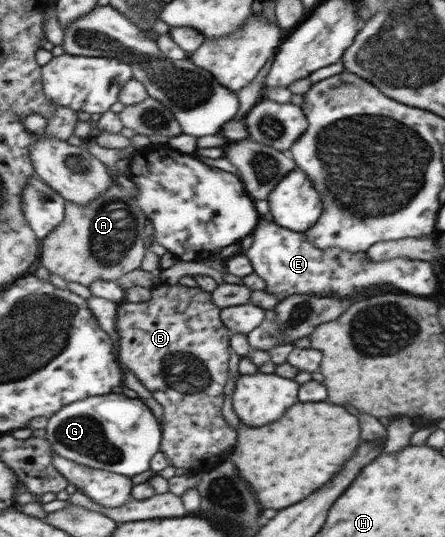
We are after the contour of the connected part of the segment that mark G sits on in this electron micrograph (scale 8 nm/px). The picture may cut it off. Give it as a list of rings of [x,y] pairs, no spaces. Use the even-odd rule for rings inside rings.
[[[108,393],[103,396],[91,396],[67,404],[61,411],[49,417],[44,427],[44,439],[50,444],[51,450],[57,455],[74,461],[79,465],[86,465],[91,469],[107,470],[131,478],[149,469],[149,459],[157,453],[159,439],[159,425],[153,419],[151,411],[147,409],[141,399],[123,397],[119,393]]]

